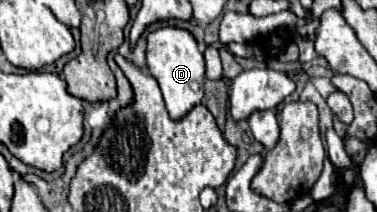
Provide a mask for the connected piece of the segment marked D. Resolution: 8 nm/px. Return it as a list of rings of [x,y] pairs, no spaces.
[[[162,26],[148,34],[146,38],[146,62],[150,74],[160,84],[166,108],[172,118],[182,118],[192,106],[200,104],[204,92],[204,54],[198,50],[198,44],[190,30],[176,26]]]

